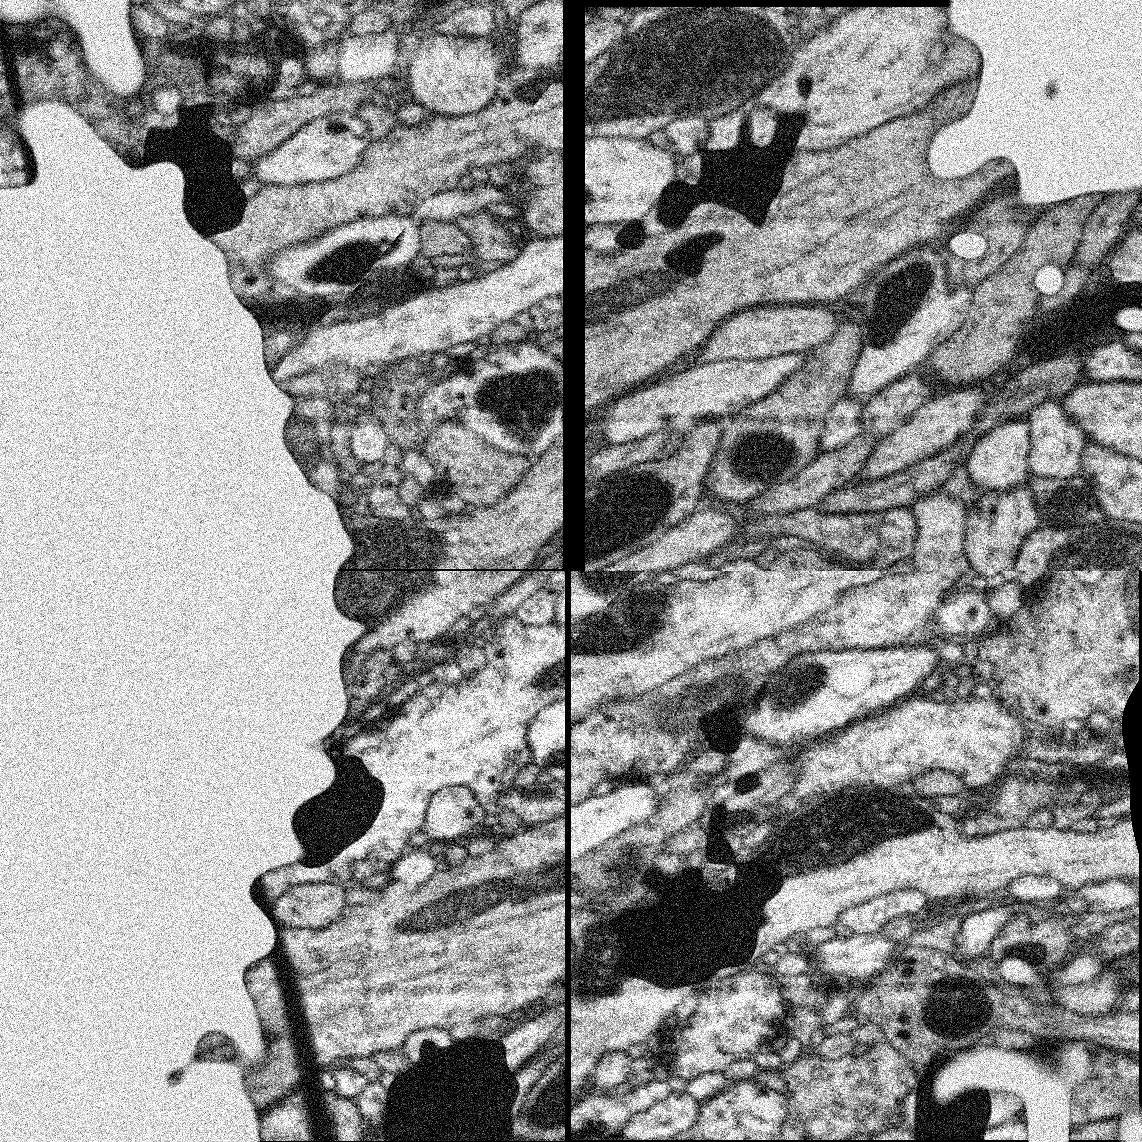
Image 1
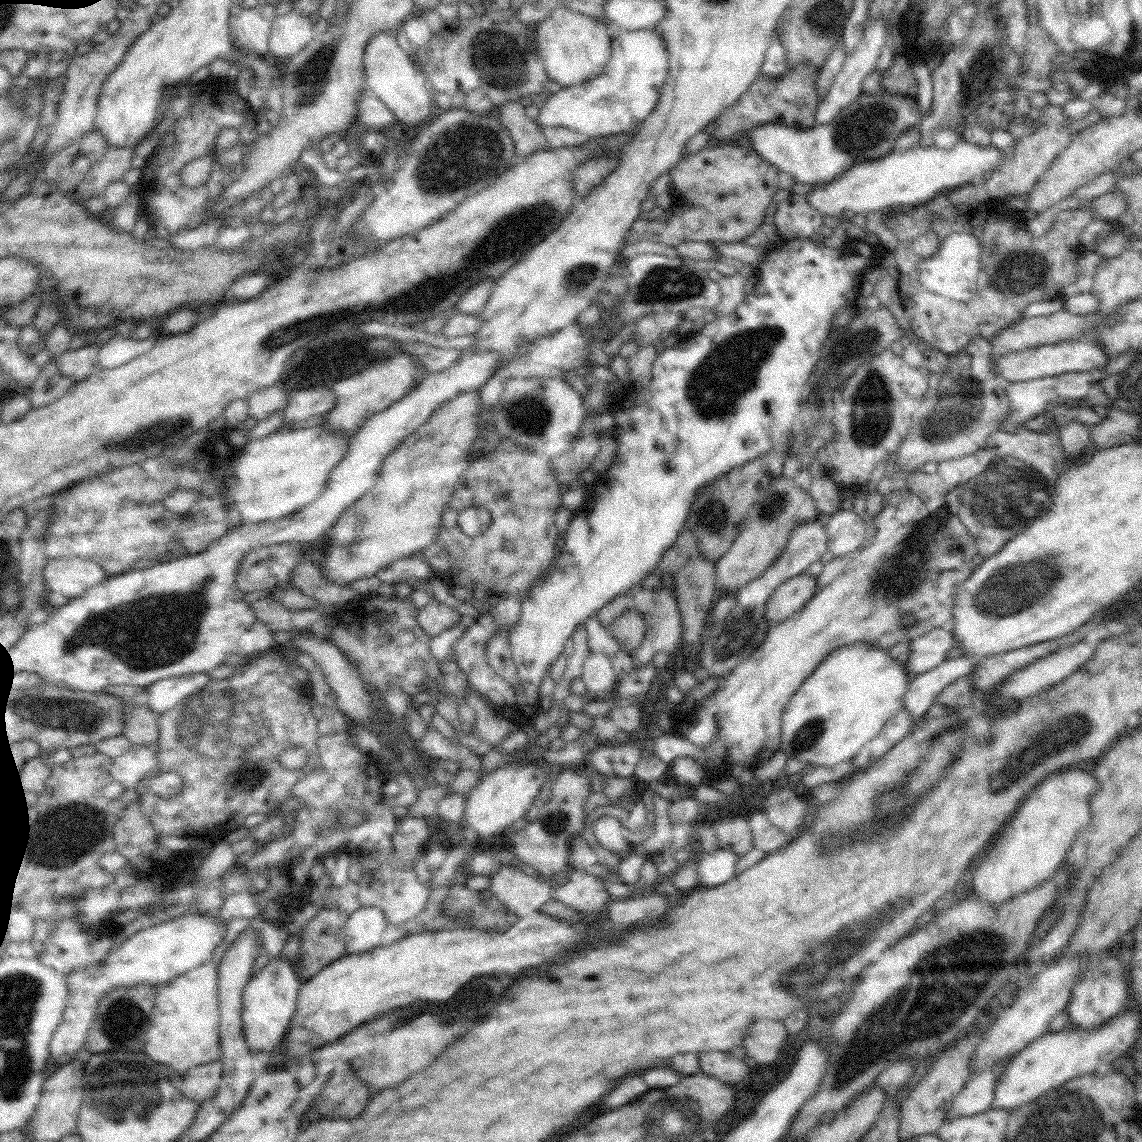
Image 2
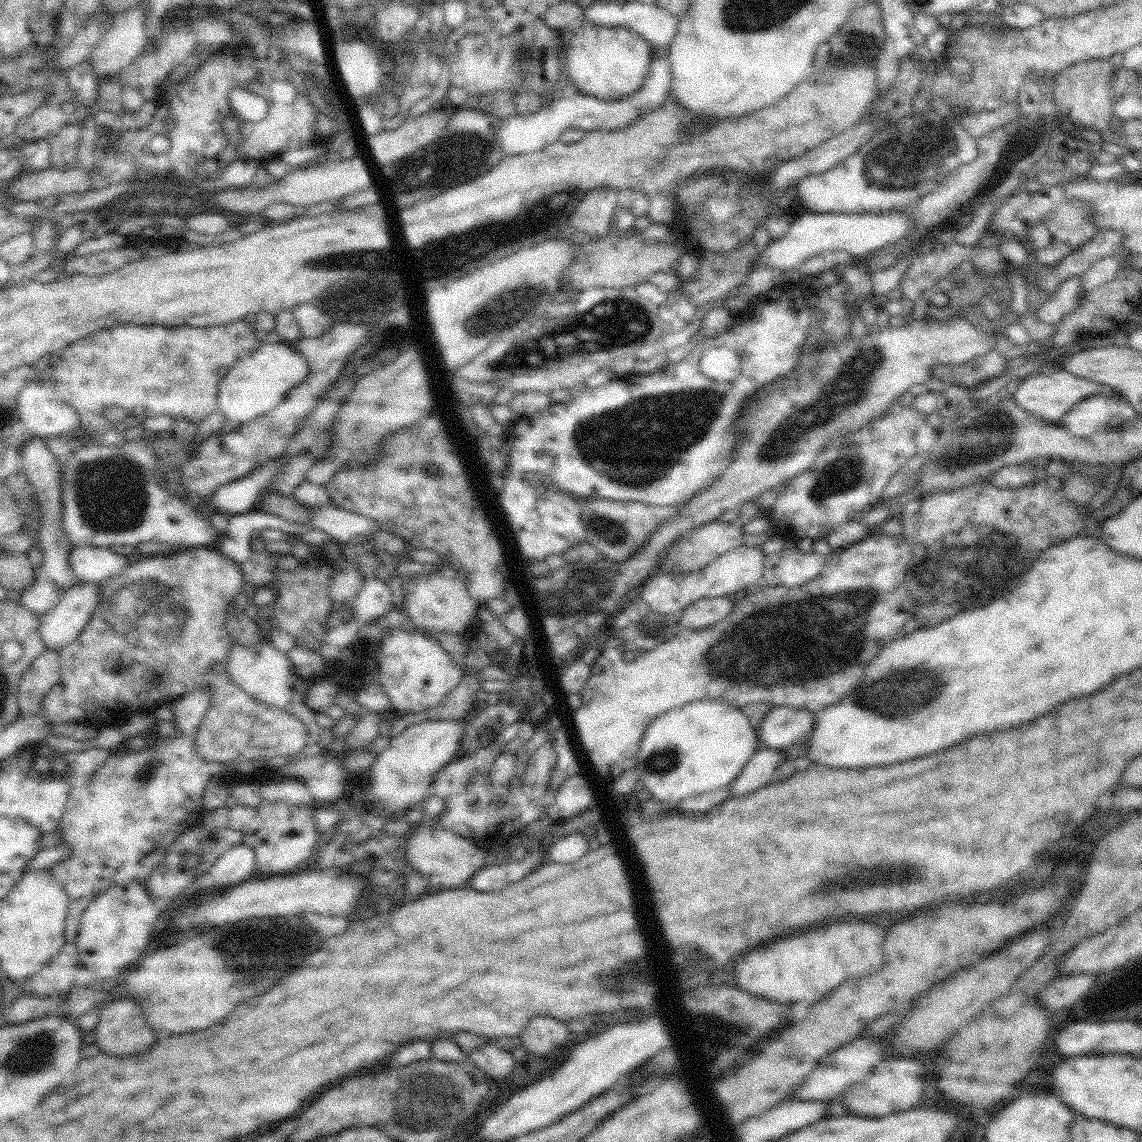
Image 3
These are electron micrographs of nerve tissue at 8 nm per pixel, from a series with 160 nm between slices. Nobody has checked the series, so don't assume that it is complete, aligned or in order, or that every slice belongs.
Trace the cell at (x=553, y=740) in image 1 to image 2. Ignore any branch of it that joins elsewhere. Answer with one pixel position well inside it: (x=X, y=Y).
(x=851, y=697)

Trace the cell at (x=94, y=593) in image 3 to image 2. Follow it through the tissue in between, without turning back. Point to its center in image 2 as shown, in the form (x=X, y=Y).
(x=130, y=769)

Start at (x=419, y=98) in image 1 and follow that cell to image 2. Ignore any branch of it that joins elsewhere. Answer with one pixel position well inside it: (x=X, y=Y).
(x=574, y=48)

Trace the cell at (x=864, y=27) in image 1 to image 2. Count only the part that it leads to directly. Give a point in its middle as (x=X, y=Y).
(x=1129, y=500)

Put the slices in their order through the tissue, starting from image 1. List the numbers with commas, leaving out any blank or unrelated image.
1, 3, 2

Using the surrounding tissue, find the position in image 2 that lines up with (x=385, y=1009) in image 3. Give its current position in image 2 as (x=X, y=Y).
(x=590, y=1048)

